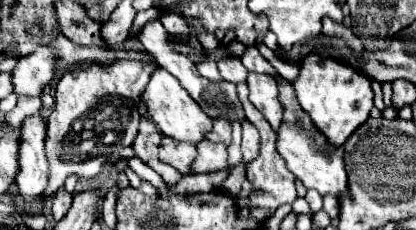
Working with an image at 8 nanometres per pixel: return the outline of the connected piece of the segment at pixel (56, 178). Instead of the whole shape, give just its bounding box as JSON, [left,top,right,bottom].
[44,52,158,194]

